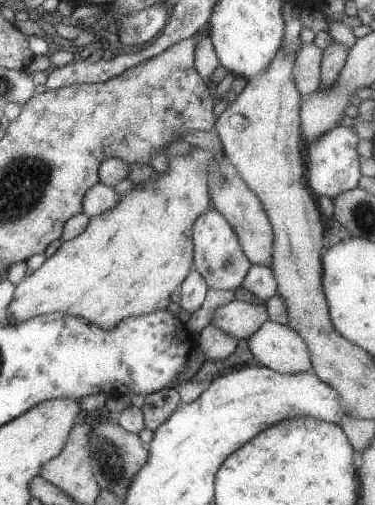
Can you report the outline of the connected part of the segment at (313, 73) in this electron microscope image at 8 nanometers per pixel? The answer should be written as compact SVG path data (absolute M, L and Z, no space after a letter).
M314 43L304 44L295 55L293 81L302 97L320 88L322 57L323 50Z

